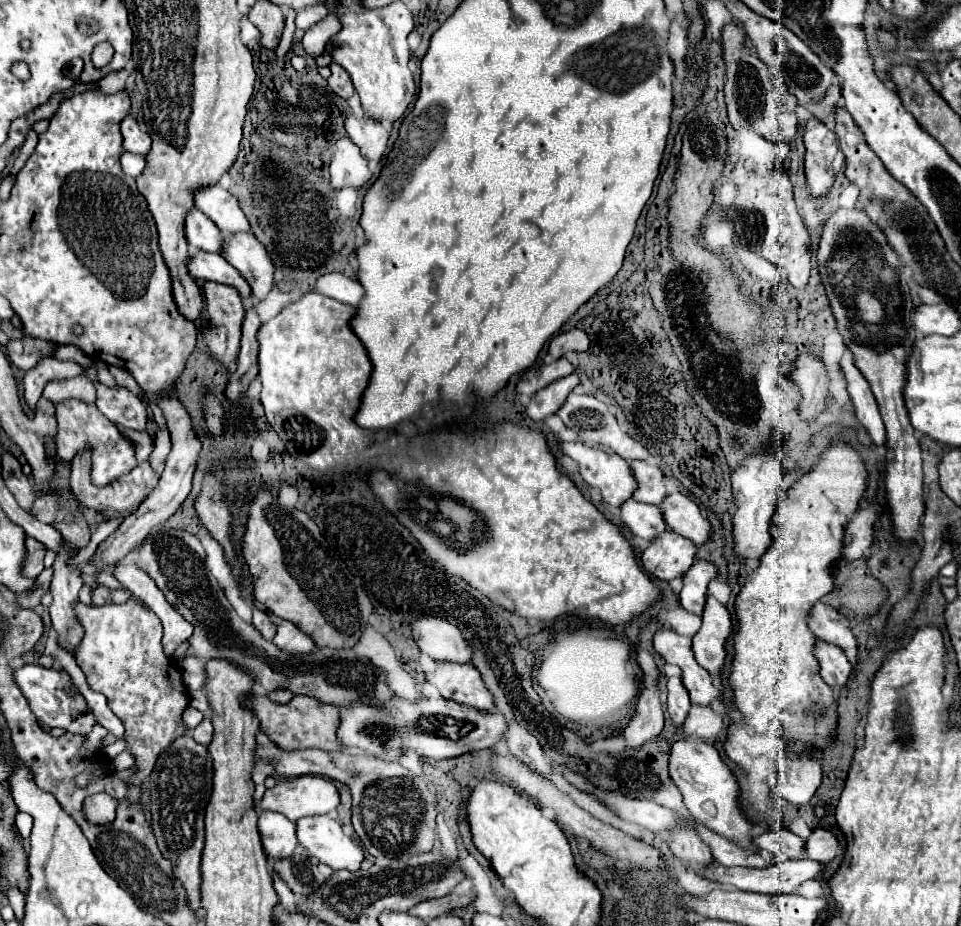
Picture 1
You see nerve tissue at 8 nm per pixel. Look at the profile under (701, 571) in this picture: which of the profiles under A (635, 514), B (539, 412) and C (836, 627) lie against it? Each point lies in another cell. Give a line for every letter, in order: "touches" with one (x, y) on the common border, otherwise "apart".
A: apart
B: apart
C: apart

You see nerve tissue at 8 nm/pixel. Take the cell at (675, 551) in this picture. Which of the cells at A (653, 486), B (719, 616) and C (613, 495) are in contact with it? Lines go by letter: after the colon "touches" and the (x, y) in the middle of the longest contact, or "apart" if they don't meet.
A: apart
B: apart
C: apart

